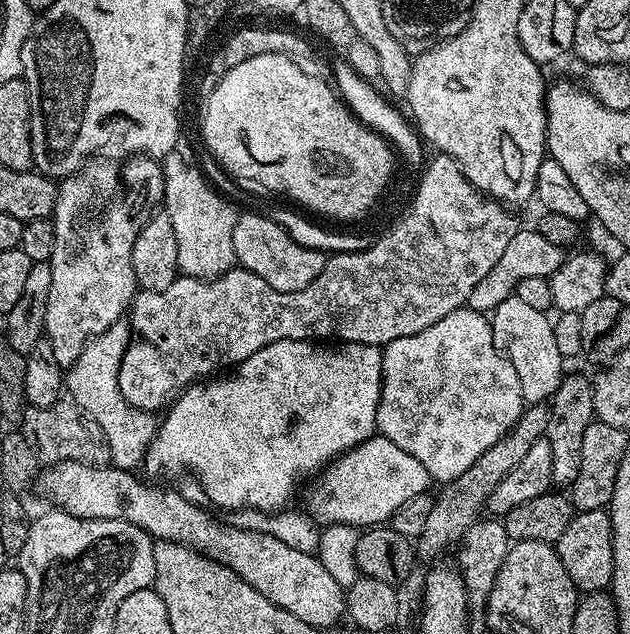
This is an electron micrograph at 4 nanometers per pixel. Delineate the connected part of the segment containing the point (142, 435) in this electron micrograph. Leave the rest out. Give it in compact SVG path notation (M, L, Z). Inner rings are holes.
M123 321L115 322L110 325L99 336L92 337L83 346L81 355L75 360L74 364L68 370L65 377L65 389L69 391L68 396L75 405L86 411L96 423L101 427L101 431L107 437L107 446L111 452L111 461L120 469L134 470L142 462L147 454L147 448L155 438L157 428L156 416L148 410L133 408L124 396L121 395L119 385L120 361L124 357L124 351L127 350L131 342L130 326Z

